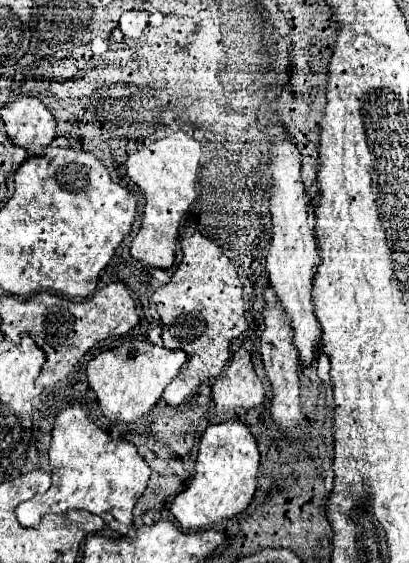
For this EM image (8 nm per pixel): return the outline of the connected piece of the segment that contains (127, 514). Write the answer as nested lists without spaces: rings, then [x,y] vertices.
[[[73,404],[59,412],[53,426],[53,440],[49,448],[53,484],[45,494],[37,494],[17,508],[17,520],[25,528],[37,528],[41,516],[63,514],[67,510],[87,510],[105,520],[105,524],[127,534],[133,520],[133,506],[143,494],[149,480],[149,466],[139,456],[137,448],[121,438],[111,438],[99,426],[95,426],[79,404]]]

